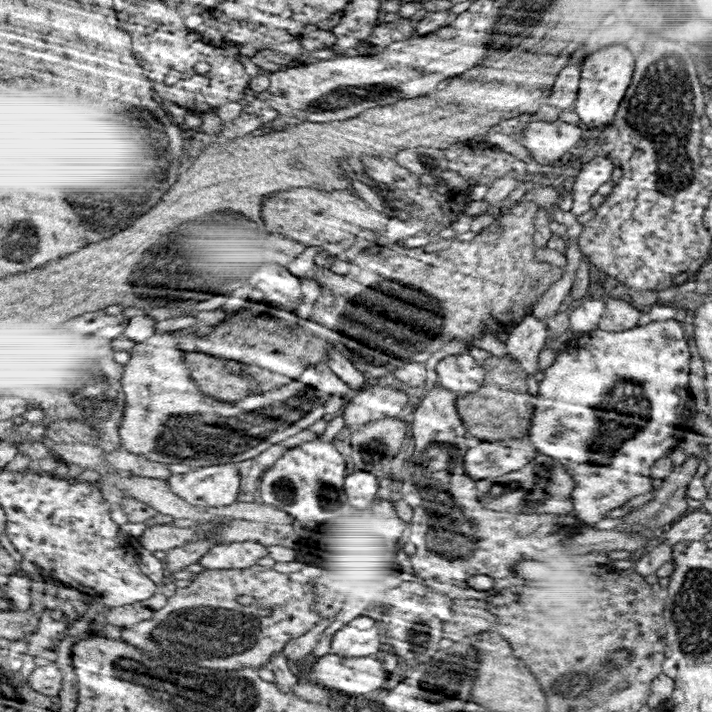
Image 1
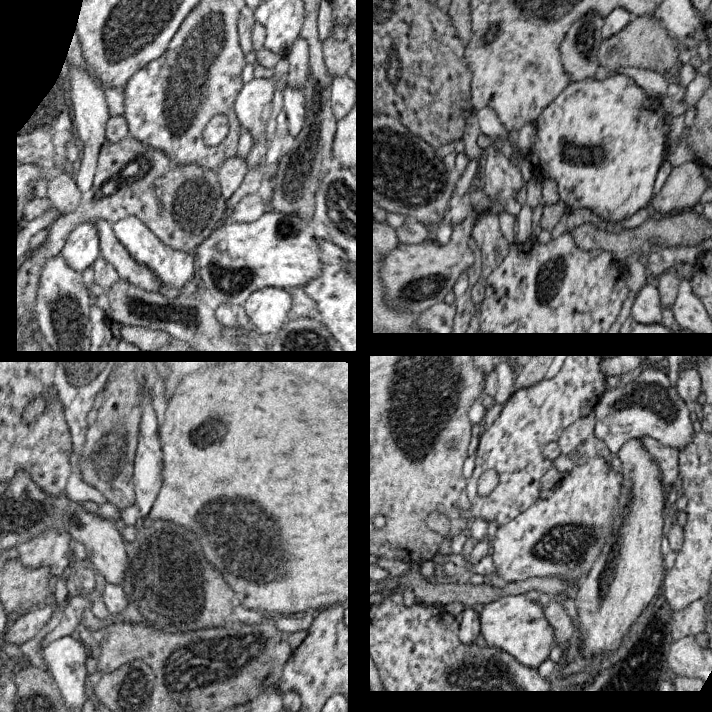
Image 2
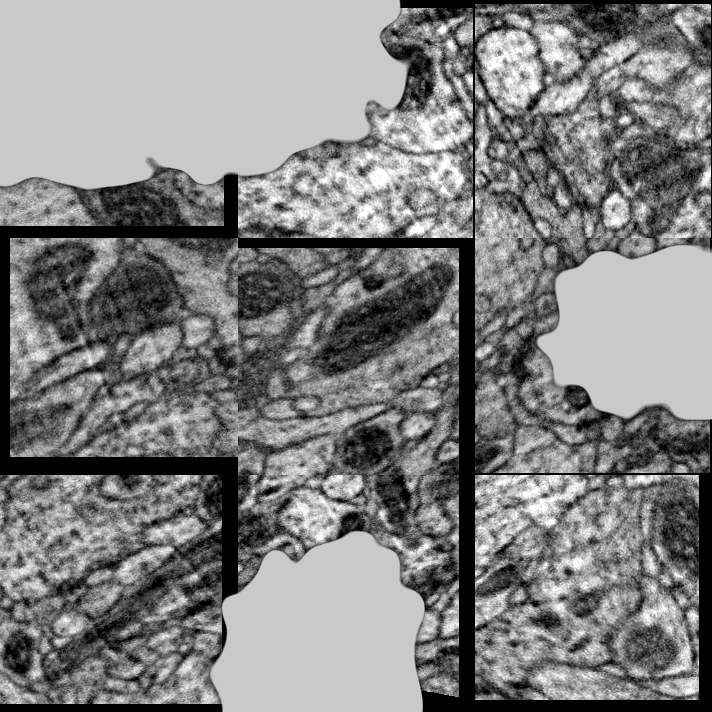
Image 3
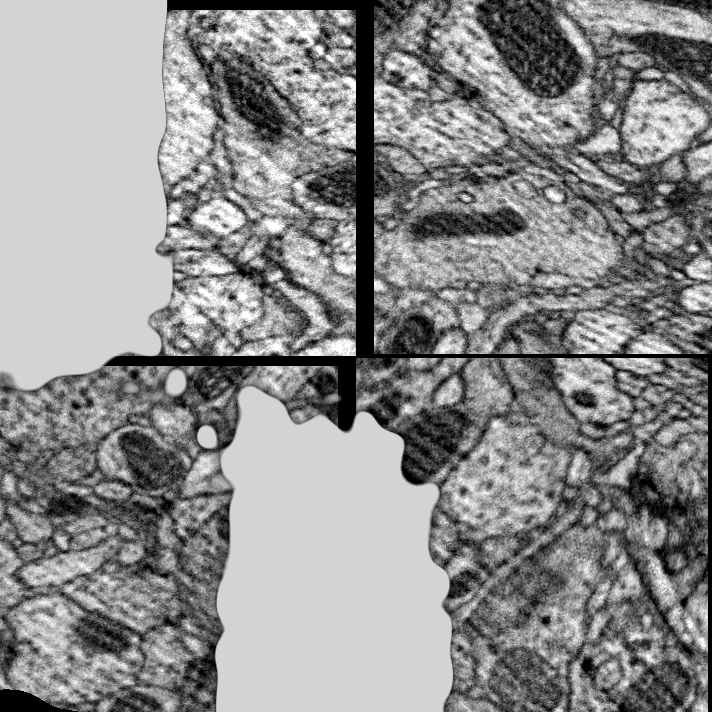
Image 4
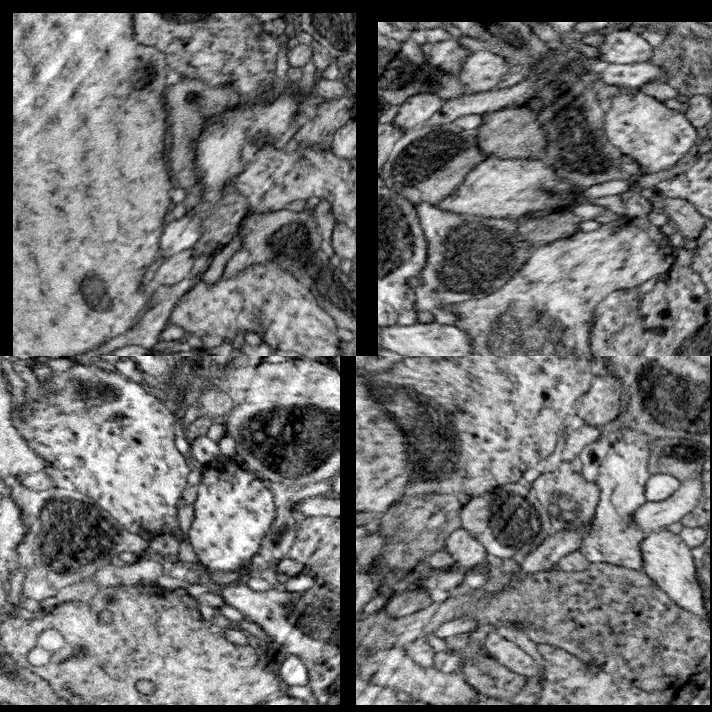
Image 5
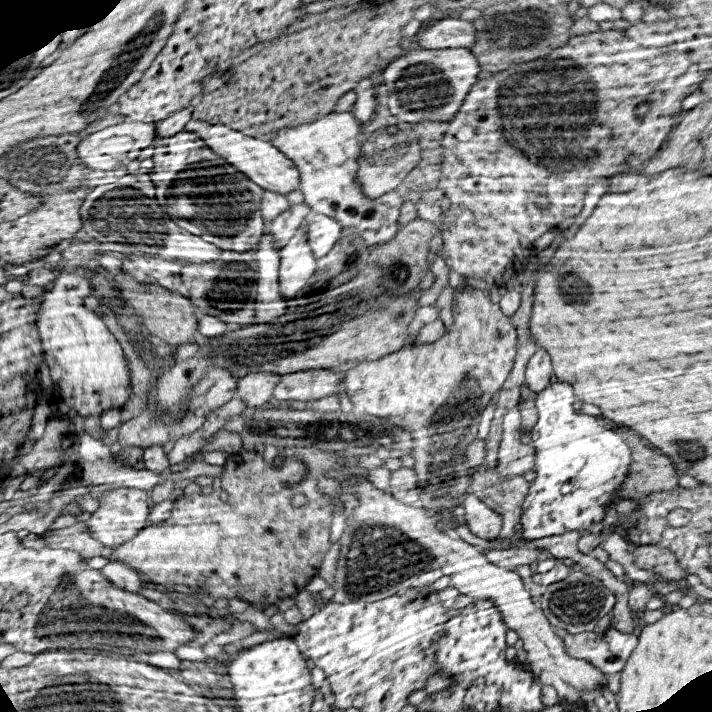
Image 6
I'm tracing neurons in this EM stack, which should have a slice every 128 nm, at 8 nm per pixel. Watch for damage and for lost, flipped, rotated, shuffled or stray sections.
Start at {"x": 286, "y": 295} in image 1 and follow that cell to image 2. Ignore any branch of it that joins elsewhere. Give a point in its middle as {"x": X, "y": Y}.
{"x": 65, "y": 658}

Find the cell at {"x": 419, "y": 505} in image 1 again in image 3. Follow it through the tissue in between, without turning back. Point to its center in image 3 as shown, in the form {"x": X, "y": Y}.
{"x": 531, "y": 479}

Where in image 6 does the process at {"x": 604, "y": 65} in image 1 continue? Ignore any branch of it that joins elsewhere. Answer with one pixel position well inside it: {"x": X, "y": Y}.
{"x": 273, "y": 698}

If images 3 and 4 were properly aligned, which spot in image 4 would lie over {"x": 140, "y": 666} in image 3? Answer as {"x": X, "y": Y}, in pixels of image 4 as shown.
{"x": 72, "y": 529}

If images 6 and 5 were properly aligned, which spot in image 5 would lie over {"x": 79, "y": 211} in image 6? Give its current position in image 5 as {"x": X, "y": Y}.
{"x": 530, "y": 272}

